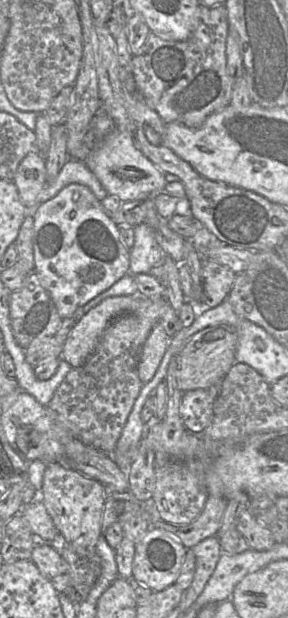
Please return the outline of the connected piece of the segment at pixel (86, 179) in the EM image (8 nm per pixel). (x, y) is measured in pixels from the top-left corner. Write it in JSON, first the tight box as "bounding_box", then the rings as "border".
{"bounding_box":[38,158,107,204],"border":[[[69,158],[53,182],[47,183],[38,196],[38,204],[55,197],[60,190],[71,183],[87,186],[101,202],[107,195],[100,181],[83,161]]]}

